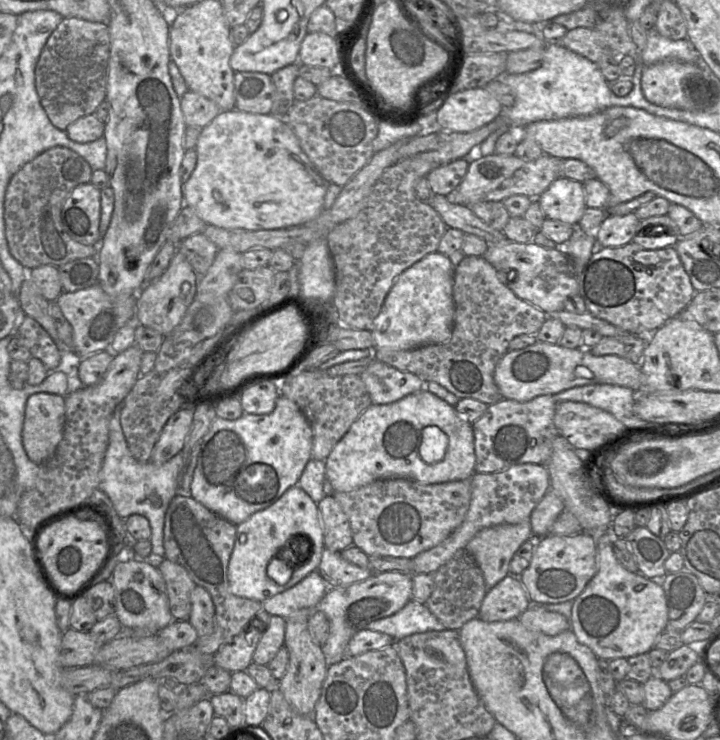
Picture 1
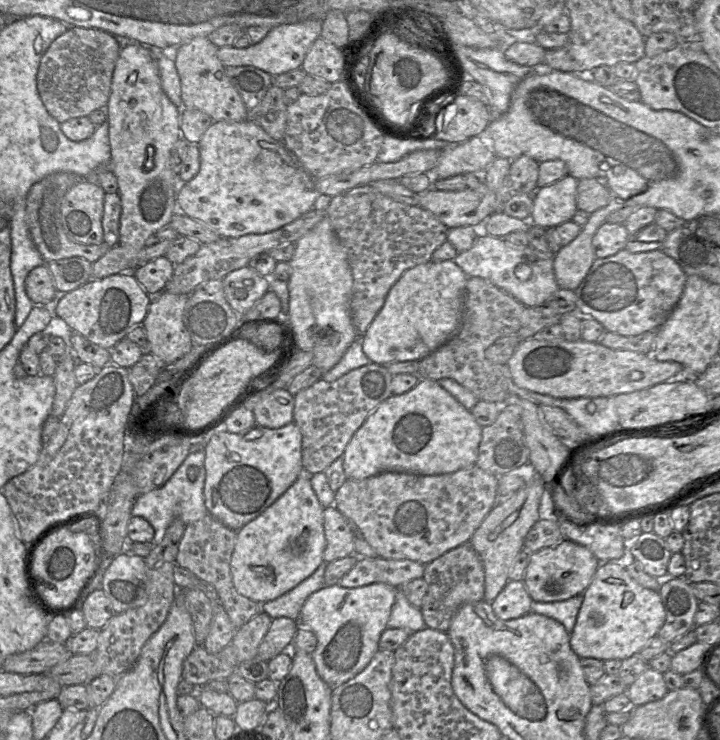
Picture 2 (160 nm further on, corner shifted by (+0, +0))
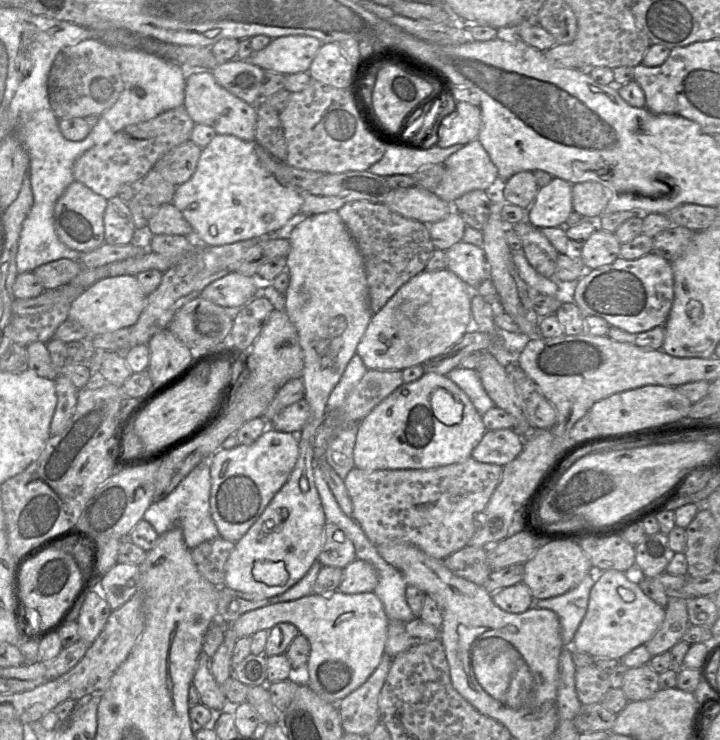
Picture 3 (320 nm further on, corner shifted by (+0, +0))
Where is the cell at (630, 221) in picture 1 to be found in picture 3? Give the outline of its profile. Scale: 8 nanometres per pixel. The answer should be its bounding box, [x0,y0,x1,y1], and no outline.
[579,228,621,270]

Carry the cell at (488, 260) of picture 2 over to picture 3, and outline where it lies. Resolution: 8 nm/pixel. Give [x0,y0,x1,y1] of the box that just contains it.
[445,241,489,287]

